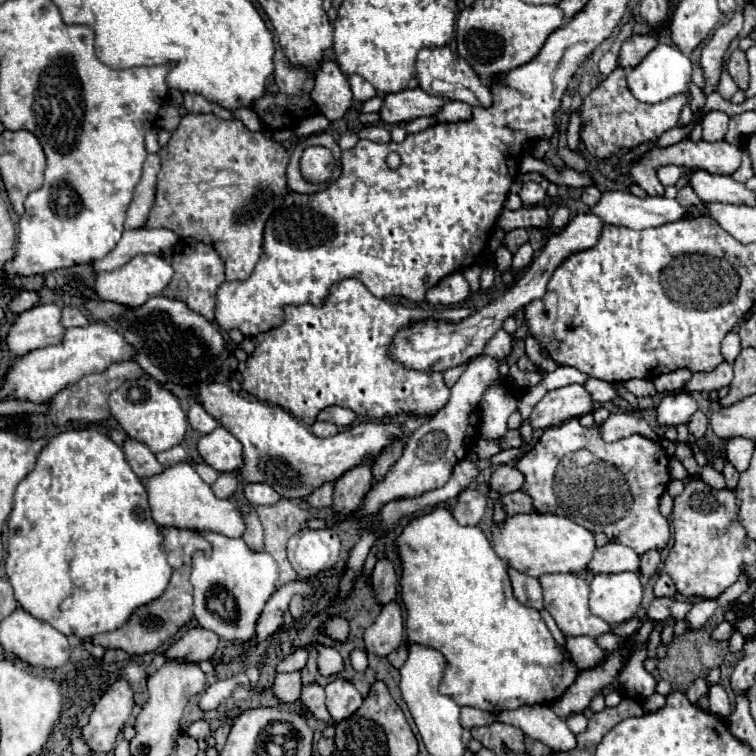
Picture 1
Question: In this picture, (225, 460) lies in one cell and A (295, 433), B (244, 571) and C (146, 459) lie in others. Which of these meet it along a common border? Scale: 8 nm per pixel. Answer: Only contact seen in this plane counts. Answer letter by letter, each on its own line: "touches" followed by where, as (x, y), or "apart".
A: touches (238, 440)
B: apart
C: apart

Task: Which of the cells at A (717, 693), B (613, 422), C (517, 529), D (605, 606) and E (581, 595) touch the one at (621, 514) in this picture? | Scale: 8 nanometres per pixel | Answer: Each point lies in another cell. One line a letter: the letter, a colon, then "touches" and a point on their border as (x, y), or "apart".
A: apart
B: touches (618, 439)
C: touches (566, 517)
D: apart
E: apart

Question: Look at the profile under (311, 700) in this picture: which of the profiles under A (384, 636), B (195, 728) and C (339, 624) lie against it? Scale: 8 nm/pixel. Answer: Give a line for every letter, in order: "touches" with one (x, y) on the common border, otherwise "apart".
A: apart
B: apart
C: apart

